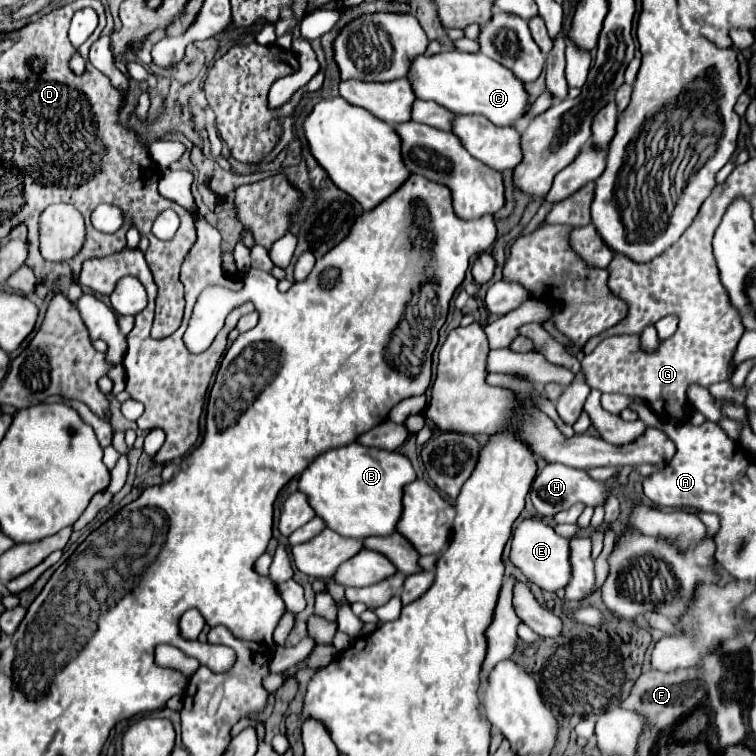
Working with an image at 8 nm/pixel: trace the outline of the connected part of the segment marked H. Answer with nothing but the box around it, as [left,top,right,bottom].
[529,463,609,517]

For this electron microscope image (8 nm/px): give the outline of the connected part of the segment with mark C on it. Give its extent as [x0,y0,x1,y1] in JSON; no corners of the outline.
[407,51,527,125]

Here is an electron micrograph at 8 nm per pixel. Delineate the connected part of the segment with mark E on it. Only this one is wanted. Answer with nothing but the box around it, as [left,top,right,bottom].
[509,519,571,593]

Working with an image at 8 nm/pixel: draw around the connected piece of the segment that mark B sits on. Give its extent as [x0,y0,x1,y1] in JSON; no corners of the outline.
[299,443,415,539]

